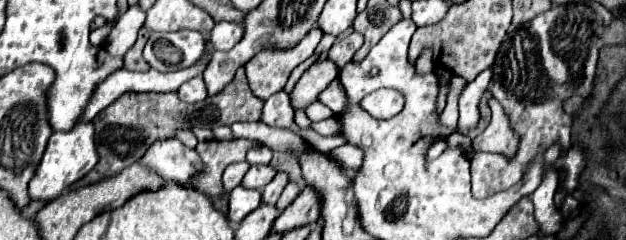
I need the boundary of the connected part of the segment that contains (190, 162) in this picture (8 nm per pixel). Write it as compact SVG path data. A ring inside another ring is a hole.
M178 139L156 141L154 145L150 145L146 157L142 157L140 163L148 165L164 179L190 189L196 189L192 185L192 179L204 169L204 163L198 153L194 149L184 147Z

